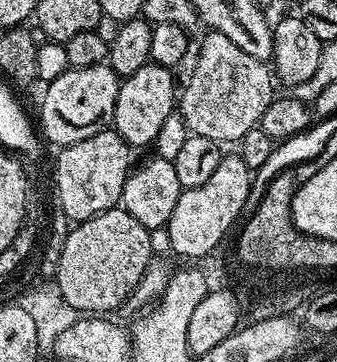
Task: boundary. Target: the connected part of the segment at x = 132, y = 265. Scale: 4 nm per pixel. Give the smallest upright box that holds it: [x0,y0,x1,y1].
[56,206,152,314]

